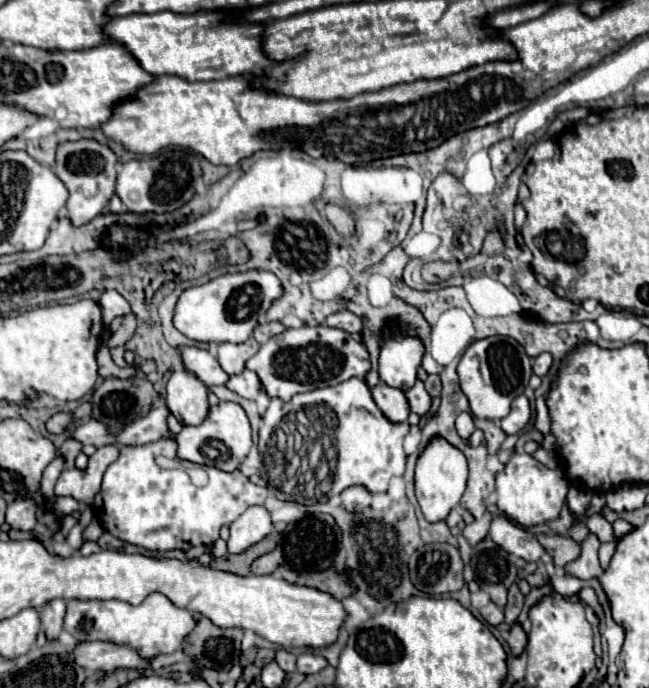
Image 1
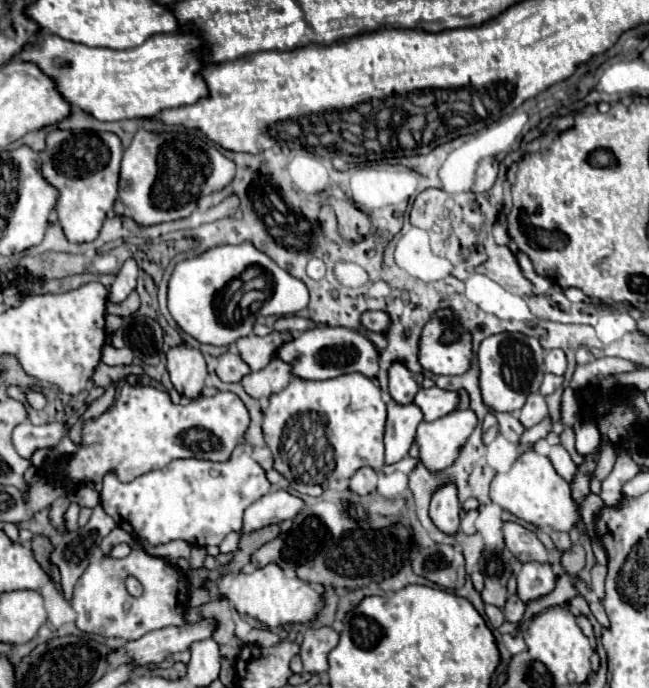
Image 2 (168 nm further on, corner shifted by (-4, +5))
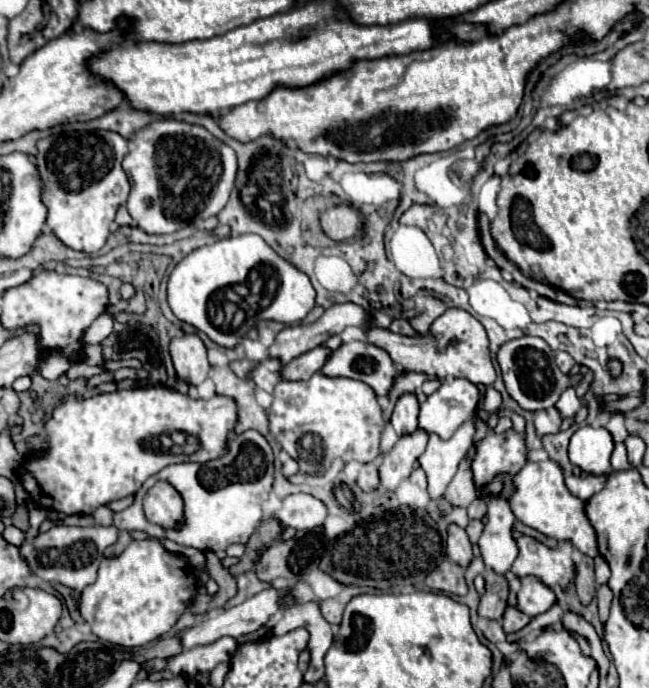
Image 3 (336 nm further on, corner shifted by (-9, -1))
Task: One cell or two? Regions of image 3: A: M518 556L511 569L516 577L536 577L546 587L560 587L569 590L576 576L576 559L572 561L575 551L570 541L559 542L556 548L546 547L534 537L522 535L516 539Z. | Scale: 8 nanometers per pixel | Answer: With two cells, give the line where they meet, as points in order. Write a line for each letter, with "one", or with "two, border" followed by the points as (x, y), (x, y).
A: one

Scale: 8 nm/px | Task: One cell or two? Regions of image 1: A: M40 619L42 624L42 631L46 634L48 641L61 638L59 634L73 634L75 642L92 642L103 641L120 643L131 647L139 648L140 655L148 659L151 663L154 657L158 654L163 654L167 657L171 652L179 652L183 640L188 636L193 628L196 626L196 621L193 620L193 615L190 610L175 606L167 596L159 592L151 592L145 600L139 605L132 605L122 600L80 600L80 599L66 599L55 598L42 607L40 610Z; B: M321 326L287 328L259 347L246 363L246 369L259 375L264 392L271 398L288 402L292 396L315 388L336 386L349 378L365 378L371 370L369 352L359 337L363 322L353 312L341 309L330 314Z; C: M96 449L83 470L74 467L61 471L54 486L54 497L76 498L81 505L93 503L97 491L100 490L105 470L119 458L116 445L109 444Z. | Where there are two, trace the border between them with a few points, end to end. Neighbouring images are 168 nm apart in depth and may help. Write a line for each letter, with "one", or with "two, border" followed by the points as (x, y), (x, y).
A: two, border (67, 601), (63, 618), (64, 631)
B: two, border (327, 326), (330, 325), (357, 336)
C: one

